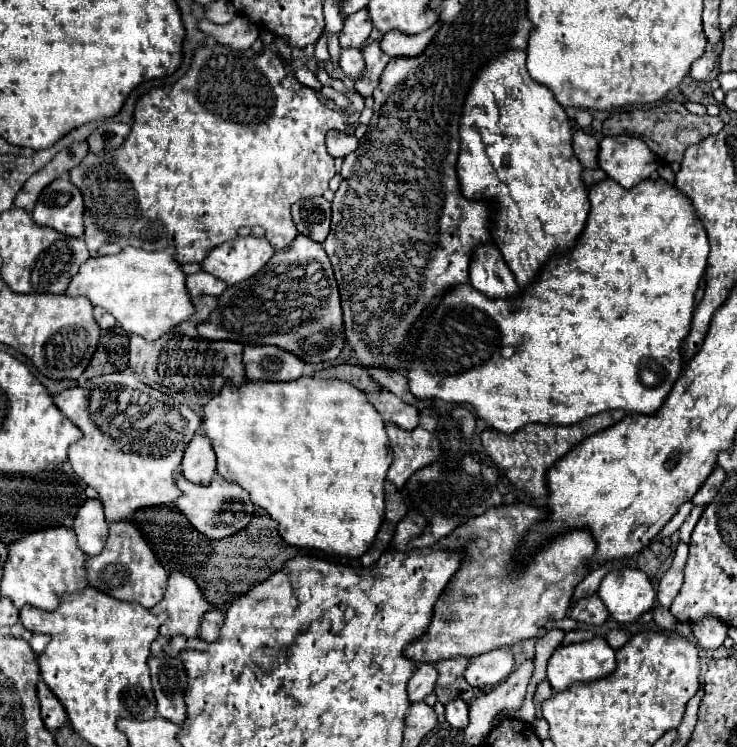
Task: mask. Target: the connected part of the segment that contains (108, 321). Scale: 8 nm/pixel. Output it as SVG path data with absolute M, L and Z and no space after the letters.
M94 308L94 318L98 320L98 324L100 324L100 328L112 328L114 324L116 324L116 320L114 320L114 316L112 314L108 314L106 310L100 310L100 308Z

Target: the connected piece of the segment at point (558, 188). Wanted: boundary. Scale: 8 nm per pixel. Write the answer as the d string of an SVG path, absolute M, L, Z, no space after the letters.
M514 50L502 54L502 58L496 58L482 70L482 74L478 74L474 88L470 88L470 98L466 100L462 116L458 178L462 182L462 192L468 198L498 198L494 242L500 250L496 246L478 250L478 254L474 254L474 266L470 266L470 284L482 294L490 298L516 298L520 288L530 288L536 270L544 268L554 256L572 252L574 242L586 226L590 210L588 188L582 180L582 164L572 150L572 122L564 108L558 106L554 94L530 78L526 70L526 52Z

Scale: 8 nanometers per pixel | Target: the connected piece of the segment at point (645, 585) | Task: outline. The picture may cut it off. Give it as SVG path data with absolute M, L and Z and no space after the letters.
M636 568L610 570L598 588L598 596L606 604L610 616L620 624L636 622L642 614L652 610L656 600L652 582Z

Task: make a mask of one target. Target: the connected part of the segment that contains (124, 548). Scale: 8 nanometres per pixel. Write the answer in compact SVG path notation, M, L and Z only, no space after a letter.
M120 520L110 528L108 542L98 556L90 556L86 562L90 586L110 594L116 600L138 602L146 608L156 606L166 590L168 572L160 566L154 552L148 548L146 540L140 536L136 526L128 520Z

